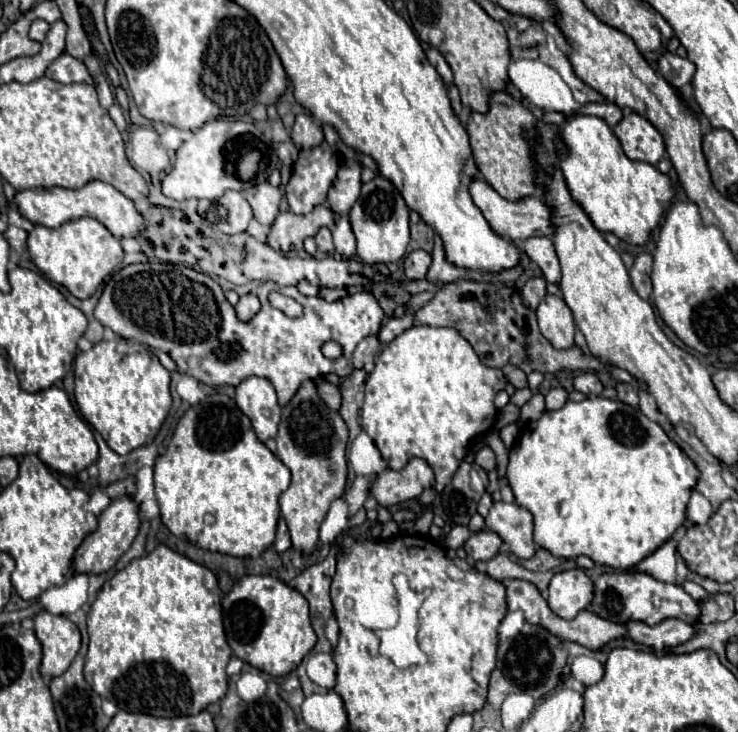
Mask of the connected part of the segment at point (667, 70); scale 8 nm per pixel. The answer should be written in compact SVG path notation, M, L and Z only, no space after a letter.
M671 52L663 54L663 56L659 58L657 66L659 66L661 76L663 76L671 86L675 86L675 88L681 88L681 86L685 86L687 82L691 82L691 78L693 78L693 74L695 74L695 64L693 64L691 60L679 58L677 54L671 54Z

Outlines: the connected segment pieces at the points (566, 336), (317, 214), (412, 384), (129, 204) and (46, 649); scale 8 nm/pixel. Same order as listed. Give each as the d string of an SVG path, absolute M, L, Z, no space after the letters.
M547 294L537 308L537 320L541 334L557 348L567 350L575 346L575 322L569 306L561 296Z
M317 206L309 214L293 214L281 212L271 226L271 234L267 236L267 244L277 252L301 250L303 240L307 236L315 236L319 228L335 224L335 212L325 206Z
M413 326L387 344L377 356L375 368L367 376L361 426L371 436L389 468L401 470L411 458L423 458L435 472L435 486L443 490L465 458L471 440L493 428L497 416L493 400L505 386L507 380L503 372L485 366L455 328Z
M93 180L87 182L83 188L67 190L67 188L35 188L35 190L23 190L17 192L13 206L33 224L41 224L47 228L59 228L65 222L91 216L99 220L115 238L135 238L139 232L147 230L147 220L137 212L133 200L129 200L125 194L121 194L111 184Z
M43 610L33 618L33 632L43 648L39 672L49 676L63 674L79 652L79 628L69 618Z

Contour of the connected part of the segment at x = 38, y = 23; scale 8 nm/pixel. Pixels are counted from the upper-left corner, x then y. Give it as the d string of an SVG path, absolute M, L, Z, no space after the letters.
M35 20L35 22L31 24L29 38L31 38L31 40L37 40L37 42L43 42L43 38L45 38L45 34L47 34L49 28L51 28L49 22L45 22L45 20Z

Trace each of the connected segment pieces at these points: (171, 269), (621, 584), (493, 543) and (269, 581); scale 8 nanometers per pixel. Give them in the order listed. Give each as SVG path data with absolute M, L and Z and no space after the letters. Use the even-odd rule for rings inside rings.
M131 264L125 266L119 272L113 272L109 276L109 280L103 286L103 294L97 302L95 308L95 318L103 324L109 326L115 334L129 338L129 340L137 340L143 342L155 350L163 350L167 354L171 354L171 358L177 362L177 370L181 374L191 374L193 378L201 380L203 384L211 384L211 386L237 386L241 380L249 378L249 376L261 376L267 378L279 396L279 406L285 406L293 394L297 392L297 388L301 386L301 382L305 380L317 380L329 372L335 372L339 376L349 376L353 372L351 366L351 354L355 350L355 346L367 338L367 336L375 336L381 328L381 320L383 320L383 310L379 308L377 300L373 298L371 292L357 292L353 296L345 296L343 300L337 302L325 302L323 298L315 296L303 296L299 294L299 290L295 286L285 286L279 288L275 282L263 282L257 292L257 296L263 296L263 308L257 312L257 316L253 320L249 320L247 324L239 322L235 316L235 308L225 300L221 286L211 280L207 274L197 272L193 268L187 266L173 266L173 264ZM271 290L279 290L285 296L295 298L305 314L301 318L287 318L281 310L275 310L269 306L267 302L267 294ZM175 312L183 312L183 320L179 316L175 316ZM135 316L145 316L143 320L139 318L139 324L135 324ZM329 340L337 340L343 348L343 356L337 360L329 360L323 356L321 346Z
M605 572L595 582L593 612L609 622L625 624L631 620L641 620L649 626L655 626L667 618L681 618L689 624L695 624L699 618L699 604L677 584L667 584L655 580L645 572Z
M481 530L481 532L471 534L471 538L465 544L465 552L475 562L477 560L491 560L499 552L499 546L501 546L501 538L495 532Z
M243 576L233 584L221 606L225 636L233 654L271 676L293 672L317 642L311 628L307 600L279 578Z

